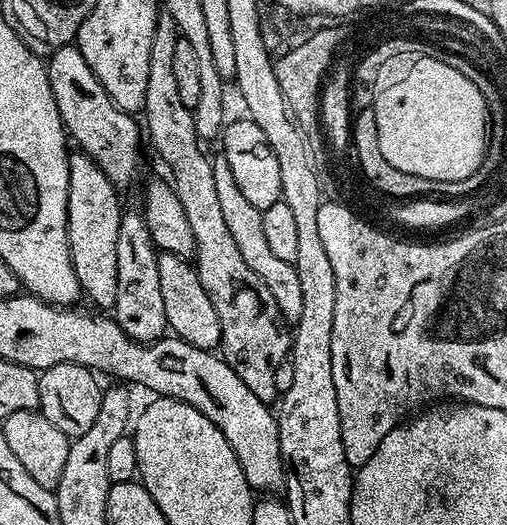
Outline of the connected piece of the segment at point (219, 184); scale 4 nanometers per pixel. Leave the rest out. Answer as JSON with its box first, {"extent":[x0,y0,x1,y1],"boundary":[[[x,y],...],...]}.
{"extent":[213,154,301,322],"boundary":[[[221,154],[213,157],[214,177],[216,178],[216,195],[220,201],[220,207],[224,214],[224,223],[228,225],[228,231],[232,234],[232,239],[236,242],[237,249],[240,250],[240,258],[252,266],[253,272],[272,290],[272,298],[276,298],[276,306],[280,306],[282,319],[287,322],[297,322],[300,318],[301,291],[300,278],[296,278],[296,270],[293,264],[283,262],[268,246],[268,241],[264,235],[264,222],[262,221],[262,209],[252,206],[248,198],[244,198],[244,193],[240,191],[240,186],[236,186],[236,177],[232,175],[232,169]]]}

